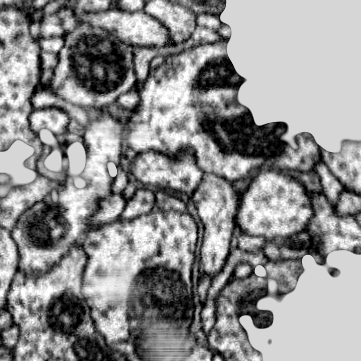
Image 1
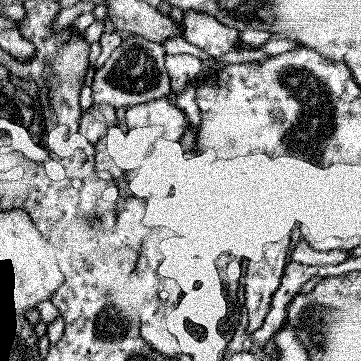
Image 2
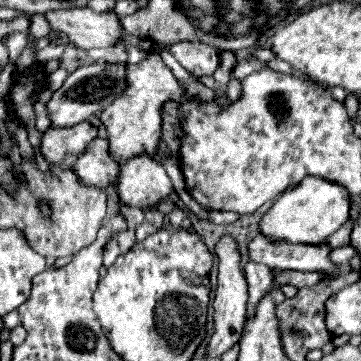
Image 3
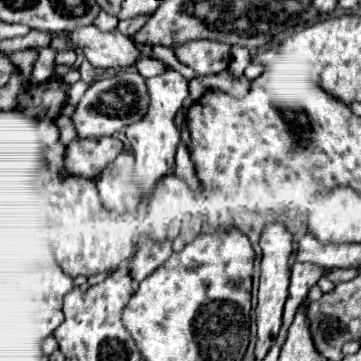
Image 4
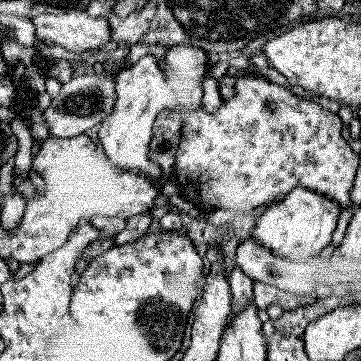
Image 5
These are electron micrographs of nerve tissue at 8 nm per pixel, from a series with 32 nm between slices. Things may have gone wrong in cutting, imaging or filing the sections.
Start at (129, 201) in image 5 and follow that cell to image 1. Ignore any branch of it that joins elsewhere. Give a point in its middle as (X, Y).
(152, 169)

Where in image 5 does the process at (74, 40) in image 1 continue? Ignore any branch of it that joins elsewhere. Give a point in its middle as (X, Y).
(87, 100)

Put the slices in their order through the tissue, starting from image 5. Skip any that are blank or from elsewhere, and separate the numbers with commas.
5, 3, 4, 2, 1

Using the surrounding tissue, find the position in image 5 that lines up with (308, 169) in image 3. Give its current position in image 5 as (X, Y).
(299, 180)

